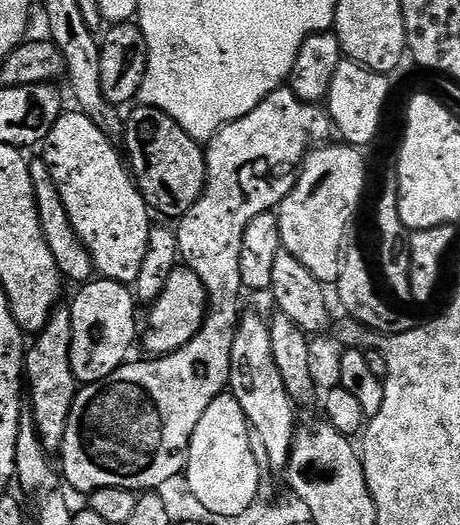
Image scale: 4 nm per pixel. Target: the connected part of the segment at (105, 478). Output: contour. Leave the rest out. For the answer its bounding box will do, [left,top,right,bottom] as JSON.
[60,87,334,495]

